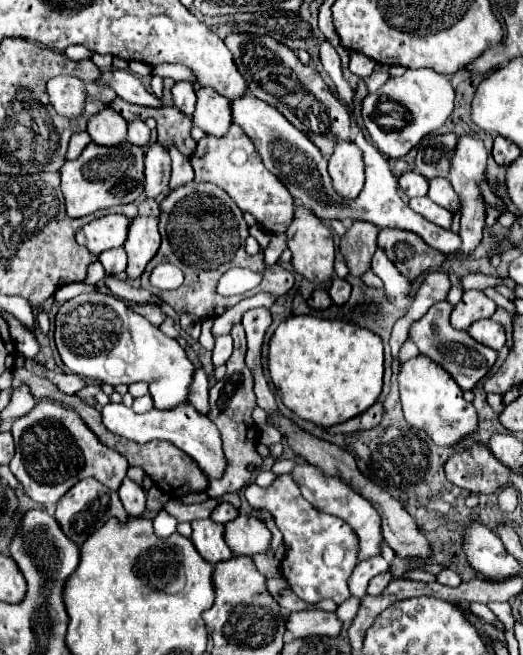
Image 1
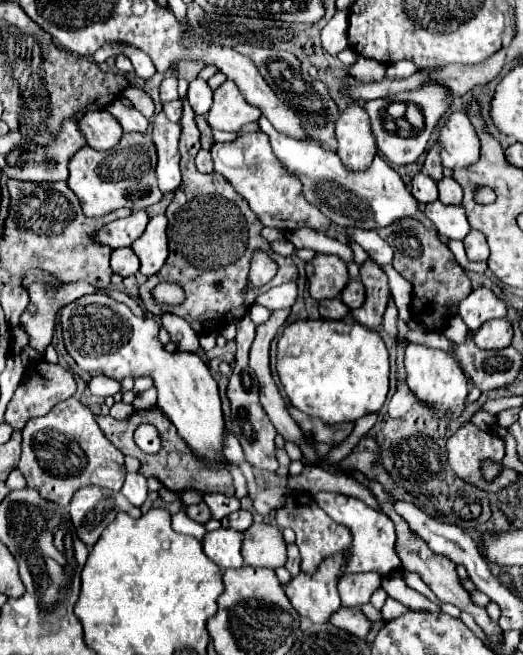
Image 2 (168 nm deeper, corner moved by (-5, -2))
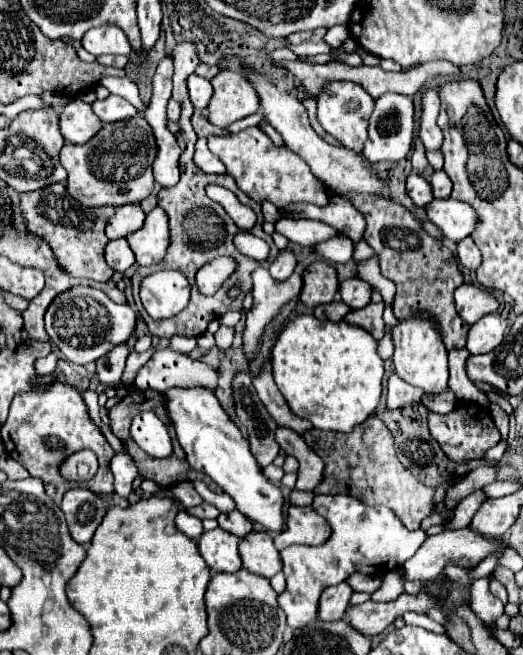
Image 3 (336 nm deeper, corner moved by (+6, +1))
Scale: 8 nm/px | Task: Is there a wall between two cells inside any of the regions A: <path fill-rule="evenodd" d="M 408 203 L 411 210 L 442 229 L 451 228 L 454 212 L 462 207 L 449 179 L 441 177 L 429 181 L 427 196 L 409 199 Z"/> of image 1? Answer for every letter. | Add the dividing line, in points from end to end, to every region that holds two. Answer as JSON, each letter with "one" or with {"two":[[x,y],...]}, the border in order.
{"A":{"two":[[427,197],[439,205],[448,208],[453,213]]}}

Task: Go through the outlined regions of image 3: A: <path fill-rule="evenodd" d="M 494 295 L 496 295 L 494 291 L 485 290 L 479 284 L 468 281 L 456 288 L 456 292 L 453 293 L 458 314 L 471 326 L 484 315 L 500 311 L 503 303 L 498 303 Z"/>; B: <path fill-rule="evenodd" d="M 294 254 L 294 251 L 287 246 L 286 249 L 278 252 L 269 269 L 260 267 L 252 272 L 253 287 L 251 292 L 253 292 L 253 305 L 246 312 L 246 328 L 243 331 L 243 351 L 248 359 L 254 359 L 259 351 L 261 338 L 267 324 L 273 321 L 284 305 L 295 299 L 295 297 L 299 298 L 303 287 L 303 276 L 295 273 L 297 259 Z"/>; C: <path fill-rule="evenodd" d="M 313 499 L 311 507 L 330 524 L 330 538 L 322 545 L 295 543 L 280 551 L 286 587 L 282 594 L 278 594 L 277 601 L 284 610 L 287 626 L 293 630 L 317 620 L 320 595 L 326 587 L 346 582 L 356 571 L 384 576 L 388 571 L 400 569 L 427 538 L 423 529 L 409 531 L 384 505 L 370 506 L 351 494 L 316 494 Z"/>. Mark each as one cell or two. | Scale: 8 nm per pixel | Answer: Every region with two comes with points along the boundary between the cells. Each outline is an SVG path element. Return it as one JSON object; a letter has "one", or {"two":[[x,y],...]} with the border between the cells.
{"A":"one","B":{"two":[[269,269],[268,272],[277,281],[284,280],[294,272]]},"C":"one"}

